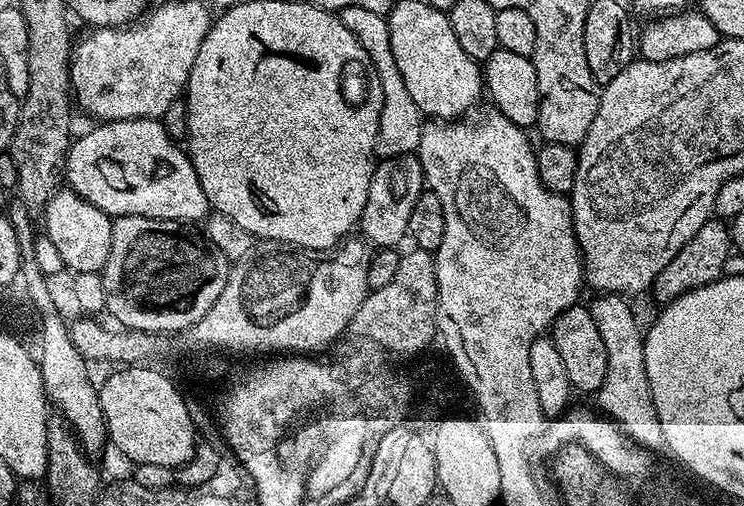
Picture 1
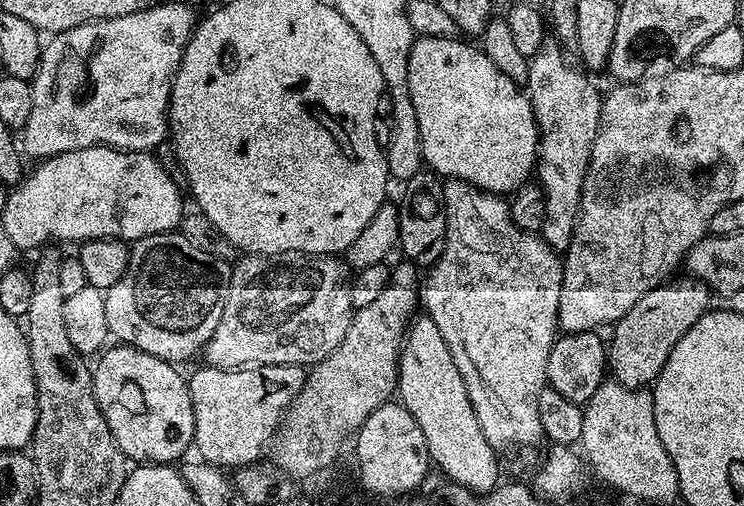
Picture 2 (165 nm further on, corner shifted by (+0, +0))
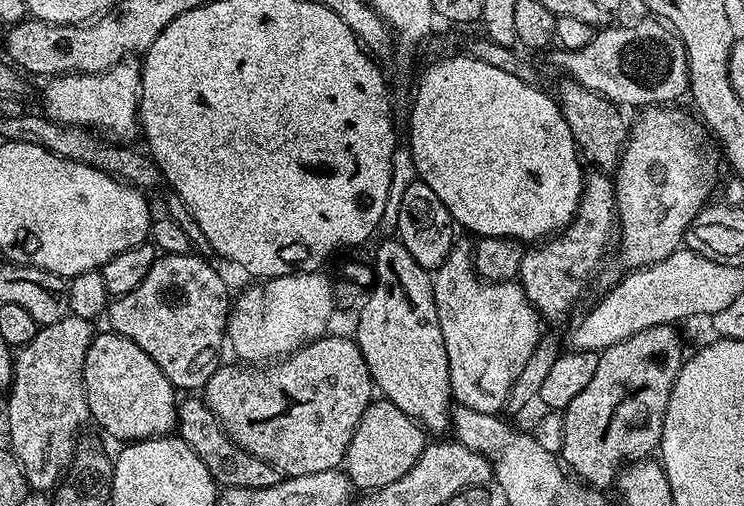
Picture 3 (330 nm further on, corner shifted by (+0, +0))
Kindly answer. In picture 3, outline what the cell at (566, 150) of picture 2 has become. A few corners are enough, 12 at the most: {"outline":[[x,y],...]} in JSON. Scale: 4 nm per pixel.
{"outline":[[589,171],[576,217],[529,247],[518,283],[545,321],[579,302],[617,232],[616,185]]}

